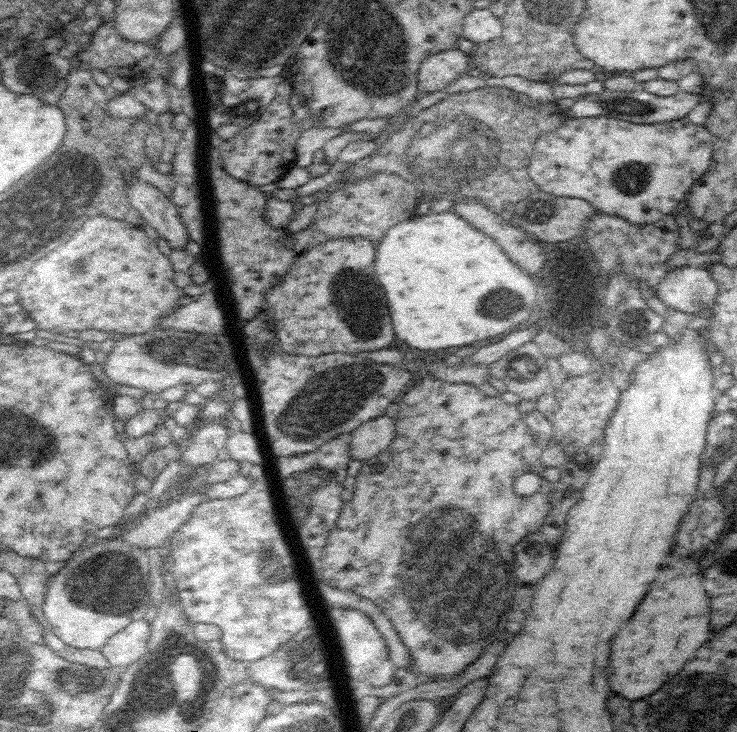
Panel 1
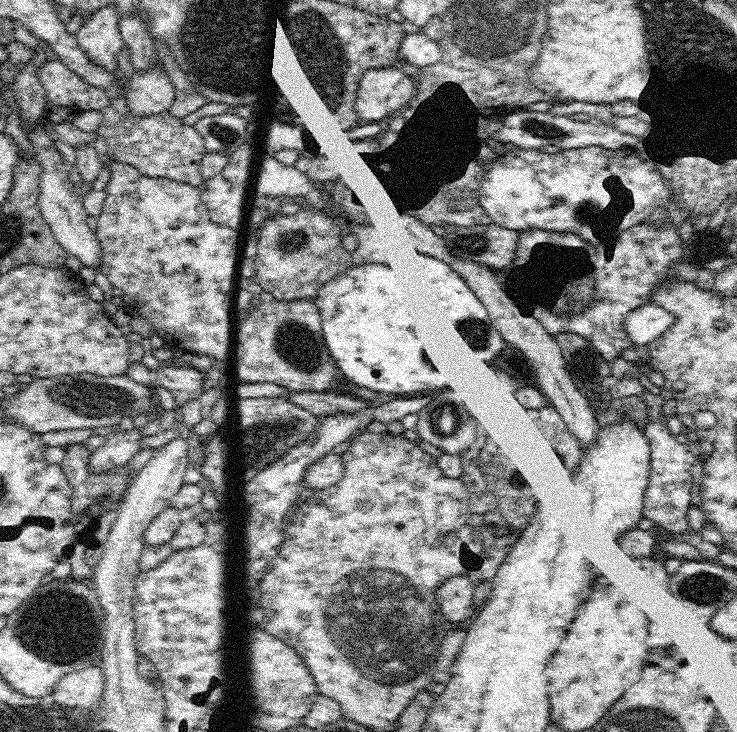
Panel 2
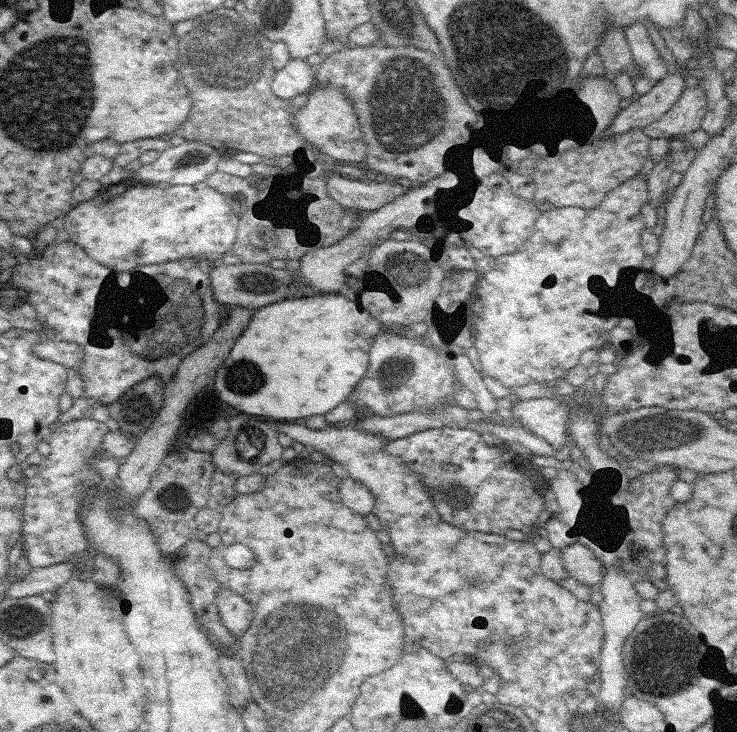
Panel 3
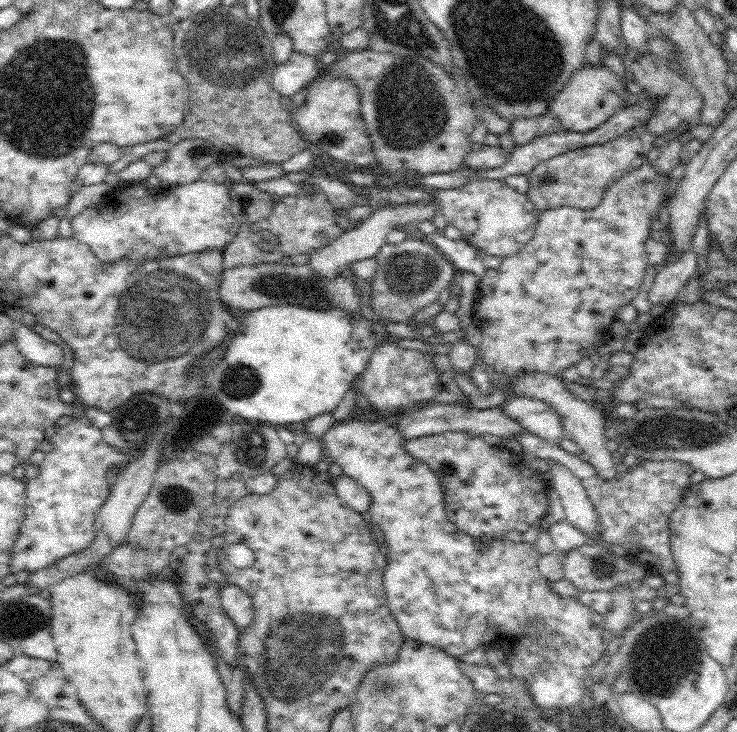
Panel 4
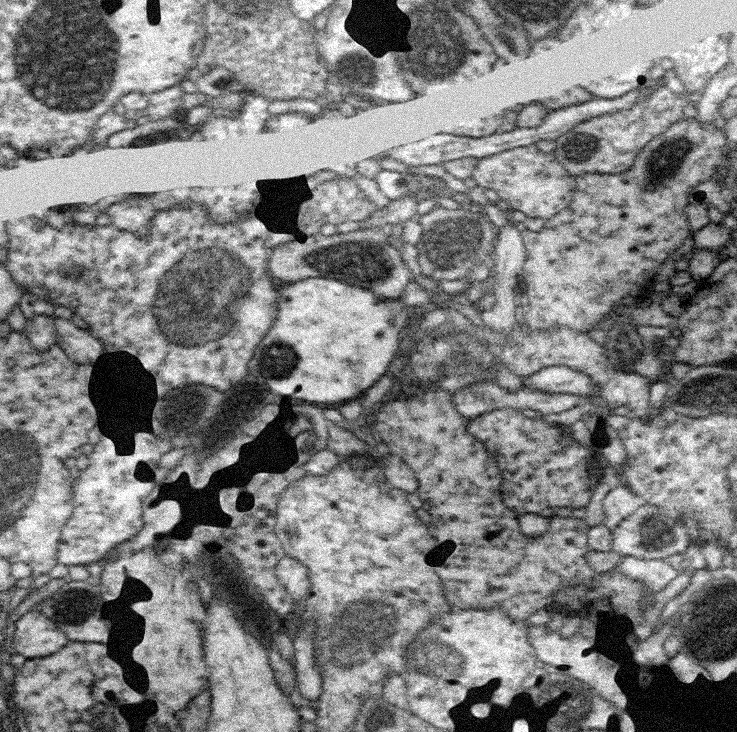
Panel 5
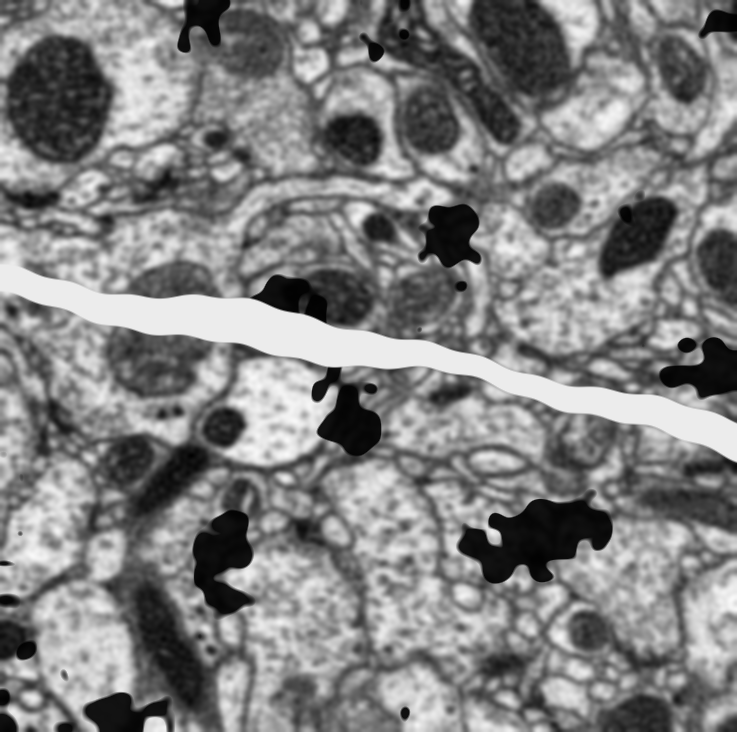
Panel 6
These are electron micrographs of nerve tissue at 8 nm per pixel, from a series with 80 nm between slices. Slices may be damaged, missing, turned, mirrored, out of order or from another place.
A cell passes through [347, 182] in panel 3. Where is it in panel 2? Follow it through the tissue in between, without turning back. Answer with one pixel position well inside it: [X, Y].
[325, 170]

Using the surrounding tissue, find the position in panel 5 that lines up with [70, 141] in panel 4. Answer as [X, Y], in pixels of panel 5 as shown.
[94, 89]

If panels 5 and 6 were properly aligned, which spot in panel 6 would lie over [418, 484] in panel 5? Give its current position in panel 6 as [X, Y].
[354, 541]

